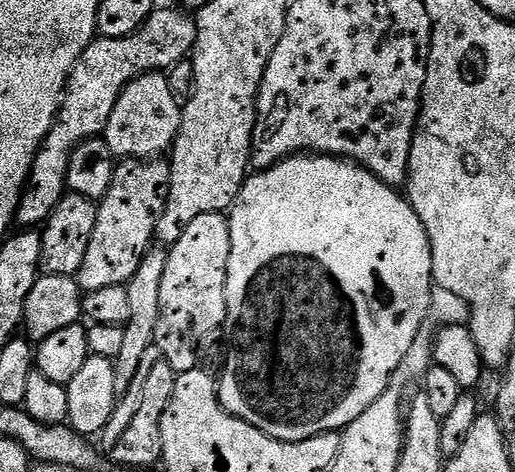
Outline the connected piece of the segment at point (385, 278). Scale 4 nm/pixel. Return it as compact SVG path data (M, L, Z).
M306 152L301 156L283 158L277 166L267 166L254 173L251 173L247 177L242 190L238 193L237 200L235 200L228 214L230 219L230 235L232 236L232 252L228 260L228 288L226 289L226 321L224 326L227 331L230 329L230 351L226 354L226 371L223 372L222 378L220 374L218 398L228 413L235 414L240 420L244 420L248 424L260 428L265 434L281 442L299 442L300 440L308 440L317 434L341 432L352 424L352 420L356 420L356 416L368 412L368 408L372 404L376 404L378 397L390 387L390 378L397 372L398 365L404 356L408 355L408 350L411 348L413 341L416 340L417 334L427 325L426 320L428 322L428 319L431 317L430 294L436 287L436 283L434 280L434 257L432 256L432 248L430 247L430 237L420 220L420 216L415 212L414 207L411 206L409 197L402 195L401 198L398 195L399 191L395 187L389 186L386 182L381 182L372 171L351 160L335 158L329 154Z

